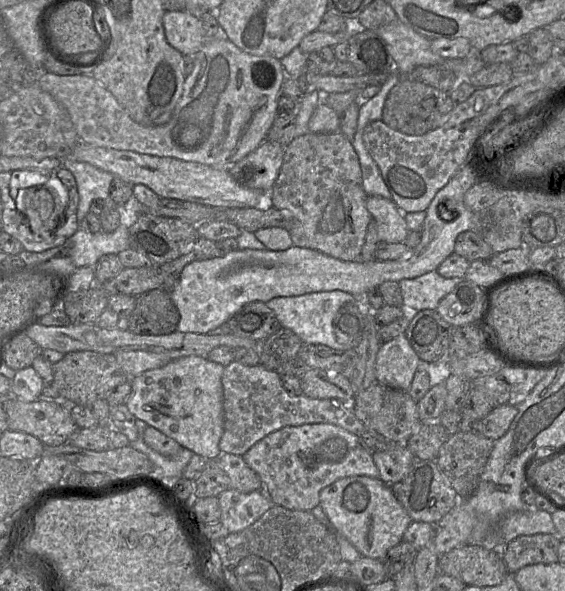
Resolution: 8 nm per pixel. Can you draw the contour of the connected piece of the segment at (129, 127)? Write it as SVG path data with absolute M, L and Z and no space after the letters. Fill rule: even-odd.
M209 38L193 56L193 70L185 78L183 94L169 120L163 125L143 125L134 121L113 94L91 74L57 75L46 72L38 85L66 109L83 143L197 162L215 168L229 168L255 151L267 139L278 114L278 98L287 76L279 59L248 54L227 38Z

